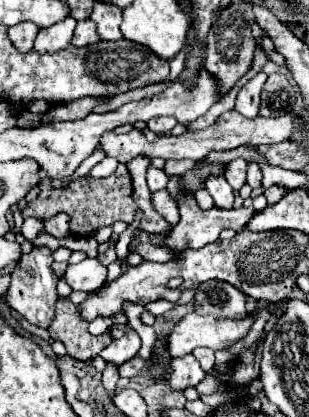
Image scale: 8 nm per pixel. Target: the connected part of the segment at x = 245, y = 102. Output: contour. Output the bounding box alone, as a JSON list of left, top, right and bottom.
[234,72,266,118]

